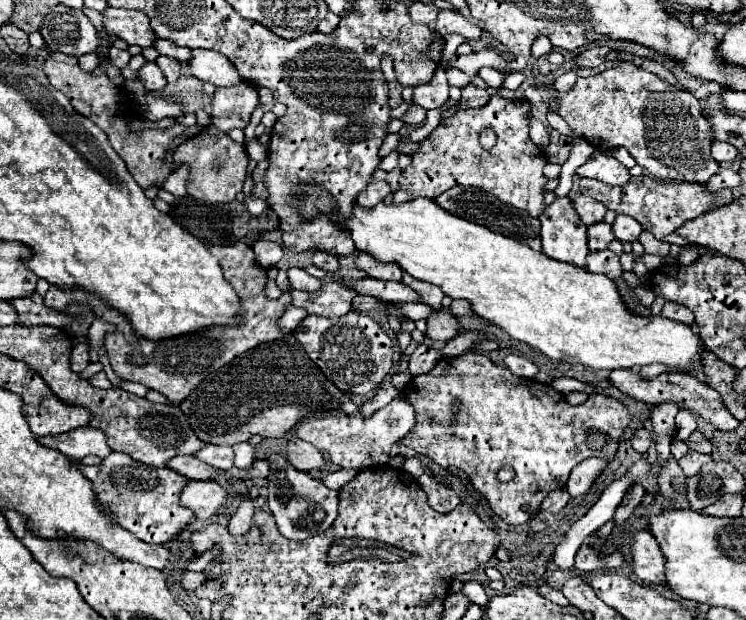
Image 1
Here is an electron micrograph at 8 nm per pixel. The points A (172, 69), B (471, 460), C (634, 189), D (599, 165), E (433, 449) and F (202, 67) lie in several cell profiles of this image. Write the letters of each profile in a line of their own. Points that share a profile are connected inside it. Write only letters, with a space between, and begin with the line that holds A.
A
B E
C
D
F

